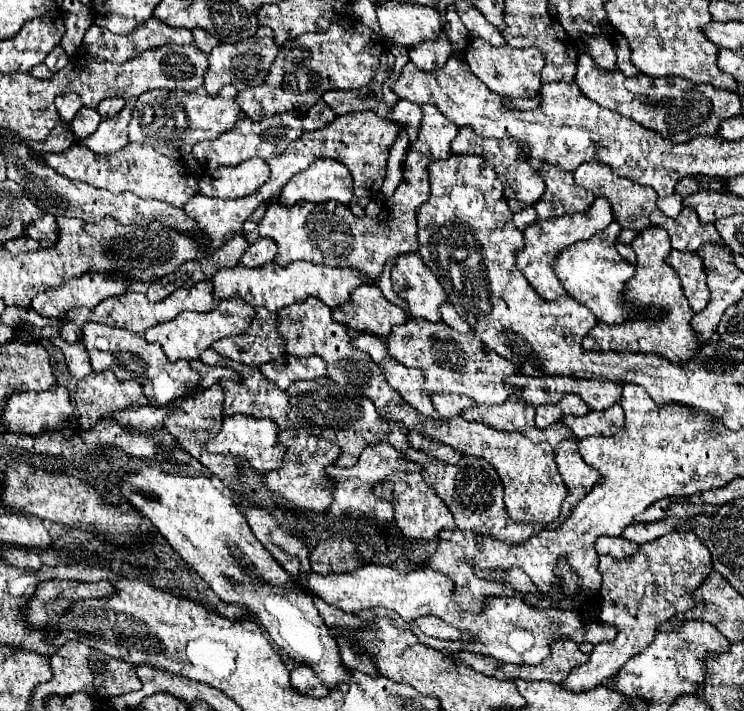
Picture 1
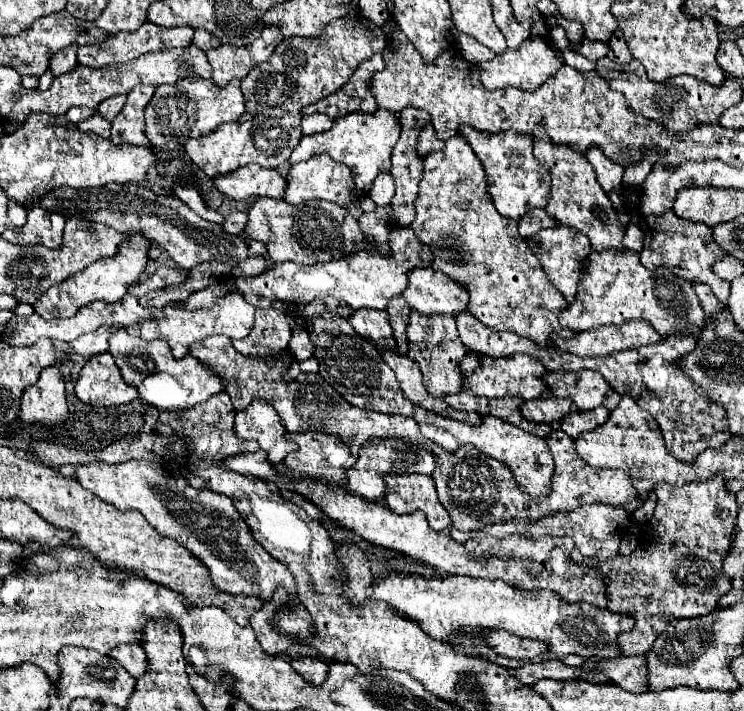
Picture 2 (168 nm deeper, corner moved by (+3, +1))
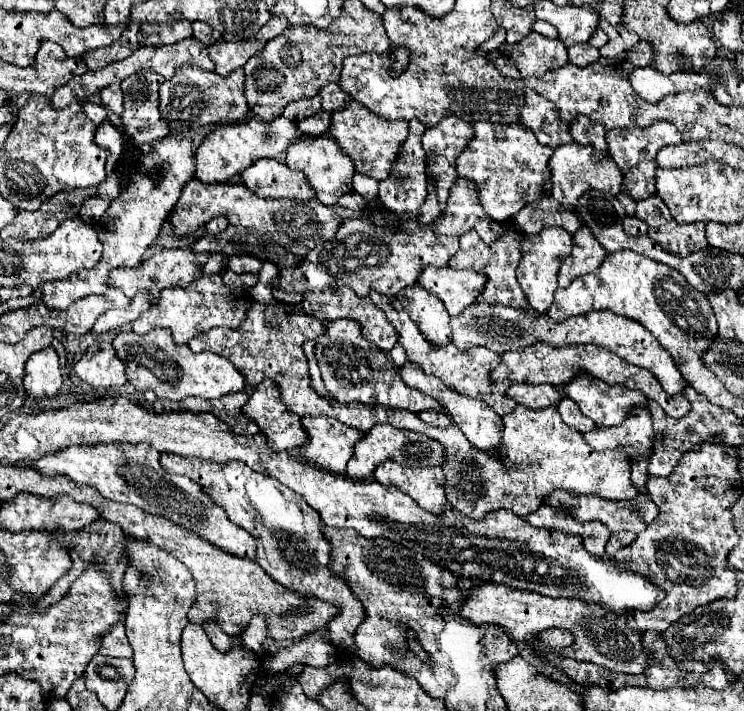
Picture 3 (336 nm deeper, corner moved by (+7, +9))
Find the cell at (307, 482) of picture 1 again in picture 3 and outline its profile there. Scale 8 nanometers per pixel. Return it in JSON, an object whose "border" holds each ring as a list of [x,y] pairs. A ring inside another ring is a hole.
{"border":[[[307,415],[301,421],[309,431],[309,441],[299,447],[297,453],[325,471],[345,473],[347,461],[353,457],[353,447],[365,433],[331,417]]]}

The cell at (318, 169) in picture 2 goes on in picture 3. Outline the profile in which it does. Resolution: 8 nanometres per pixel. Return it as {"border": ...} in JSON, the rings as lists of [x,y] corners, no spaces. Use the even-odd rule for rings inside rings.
{"border":[[[311,135],[307,139],[299,139],[287,149],[287,167],[293,171],[303,171],[307,181],[313,185],[317,199],[325,205],[337,205],[337,199],[345,193],[353,193],[353,175],[355,167],[349,155],[345,155],[339,147],[337,141],[329,135]]]}

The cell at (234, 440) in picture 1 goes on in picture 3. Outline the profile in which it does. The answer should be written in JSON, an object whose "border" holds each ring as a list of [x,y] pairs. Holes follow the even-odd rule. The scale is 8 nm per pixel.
{"border":[[[265,379],[253,389],[243,413],[259,425],[269,447],[275,451],[293,451],[309,439],[301,425],[301,417],[287,411],[281,399],[281,389],[271,383],[271,379]]]}

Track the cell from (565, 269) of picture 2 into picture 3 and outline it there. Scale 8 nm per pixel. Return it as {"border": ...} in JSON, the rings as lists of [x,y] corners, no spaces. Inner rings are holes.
{"border":[[[581,227],[573,237],[579,239],[581,245],[575,245],[571,255],[563,261],[559,269],[559,287],[567,287],[575,277],[595,271],[607,257],[607,251],[593,239],[593,233],[587,227]]]}

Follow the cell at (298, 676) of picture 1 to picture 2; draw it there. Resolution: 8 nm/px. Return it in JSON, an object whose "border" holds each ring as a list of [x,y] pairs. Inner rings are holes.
{"border":[[[297,657],[291,661],[291,667],[301,673],[303,679],[309,679],[309,683],[321,685],[327,677],[327,663],[315,659],[315,657]]]}

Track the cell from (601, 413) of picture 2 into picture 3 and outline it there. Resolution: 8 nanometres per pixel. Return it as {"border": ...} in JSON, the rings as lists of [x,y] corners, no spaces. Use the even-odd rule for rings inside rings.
{"border":[[[561,397],[561,403],[557,403],[557,411],[561,413],[563,421],[569,427],[575,427],[581,433],[587,433],[587,431],[595,429],[595,423],[589,417],[585,417],[581,413],[581,409],[577,407],[577,403],[573,403],[569,397]]]}

